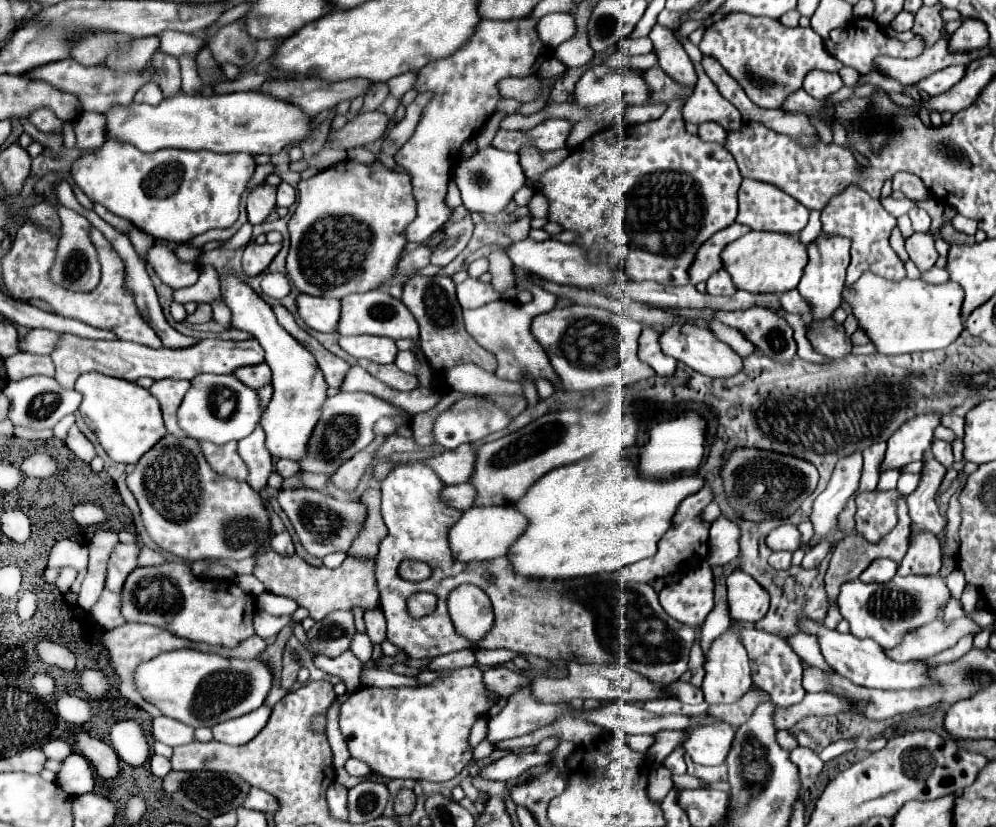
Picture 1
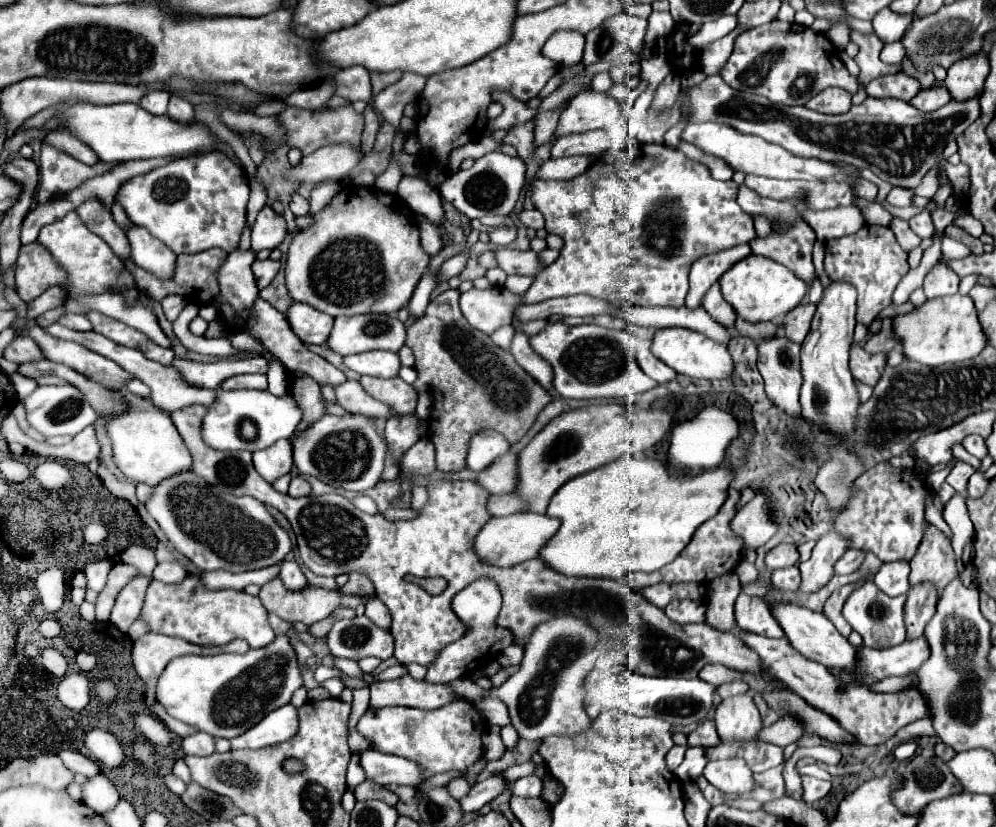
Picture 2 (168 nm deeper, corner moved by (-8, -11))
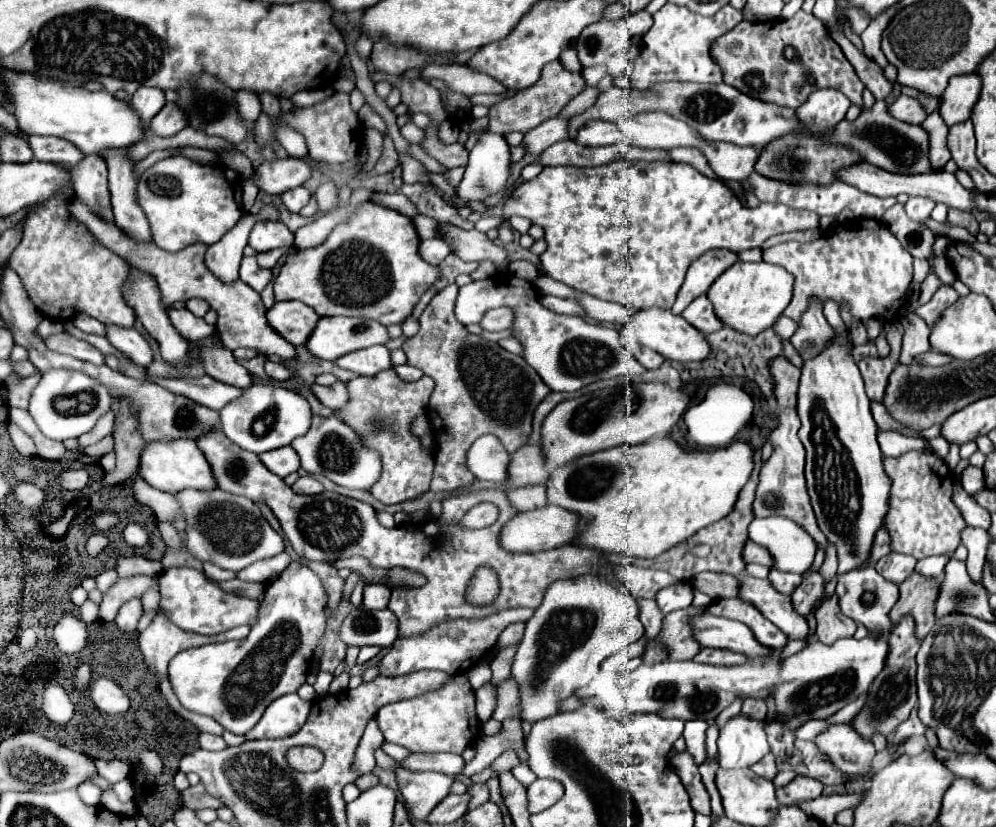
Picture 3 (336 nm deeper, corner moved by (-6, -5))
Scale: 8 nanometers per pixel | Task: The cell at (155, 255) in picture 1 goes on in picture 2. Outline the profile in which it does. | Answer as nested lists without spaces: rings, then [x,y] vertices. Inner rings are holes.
[[[131,224],[125,234],[133,248],[131,258],[137,266],[153,272],[159,278],[169,278],[173,274],[175,254],[163,242],[153,238],[147,228]]]

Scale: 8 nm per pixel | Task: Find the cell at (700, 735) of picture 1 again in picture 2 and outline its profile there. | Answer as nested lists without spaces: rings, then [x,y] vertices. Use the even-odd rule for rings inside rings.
[[[739,758],[709,762],[703,776],[717,790],[721,790],[721,792],[725,792],[729,796],[743,796],[755,786],[753,772],[745,764],[745,760],[739,760]]]

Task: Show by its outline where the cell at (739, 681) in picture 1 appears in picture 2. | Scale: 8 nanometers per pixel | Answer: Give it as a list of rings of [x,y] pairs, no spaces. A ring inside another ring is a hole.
[[[747,692],[747,696],[735,696],[731,700],[723,700],[715,708],[715,724],[719,738],[725,742],[729,740],[755,742],[759,740],[759,732],[763,728],[751,692]]]

